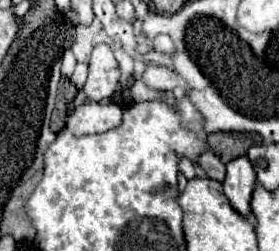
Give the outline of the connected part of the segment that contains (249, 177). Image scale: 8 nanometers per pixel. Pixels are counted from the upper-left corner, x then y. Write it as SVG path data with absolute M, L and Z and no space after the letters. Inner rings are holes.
M239 156L227 162L227 174L225 174L223 188L225 188L227 198L231 200L231 206L239 214L249 216L251 214L249 198L255 188L255 172L247 156Z

